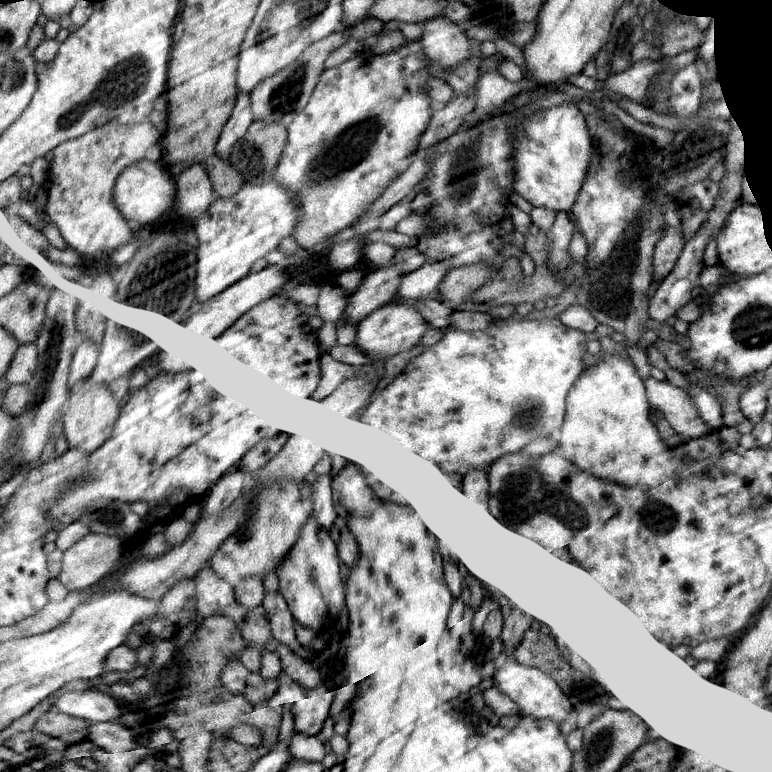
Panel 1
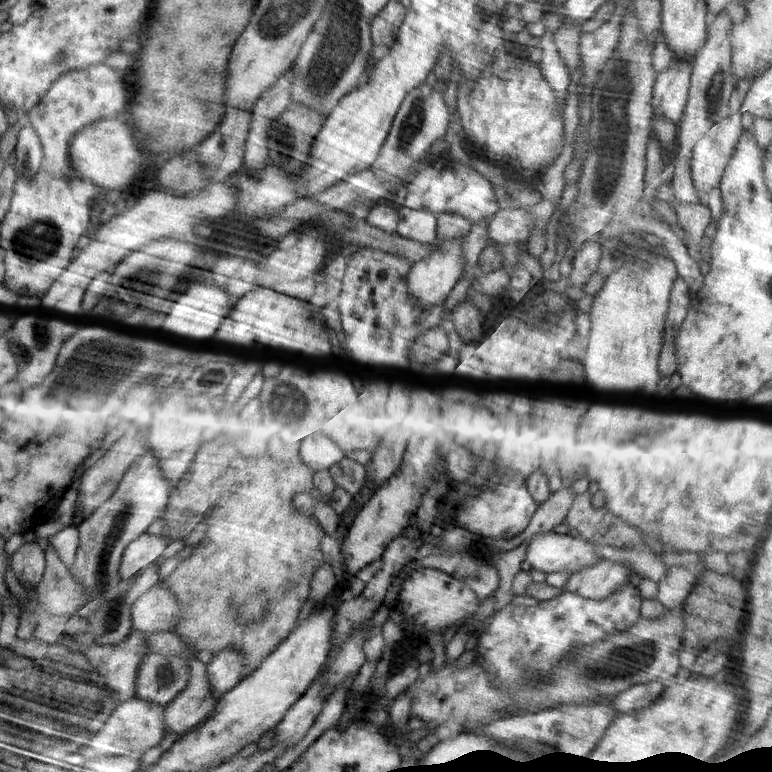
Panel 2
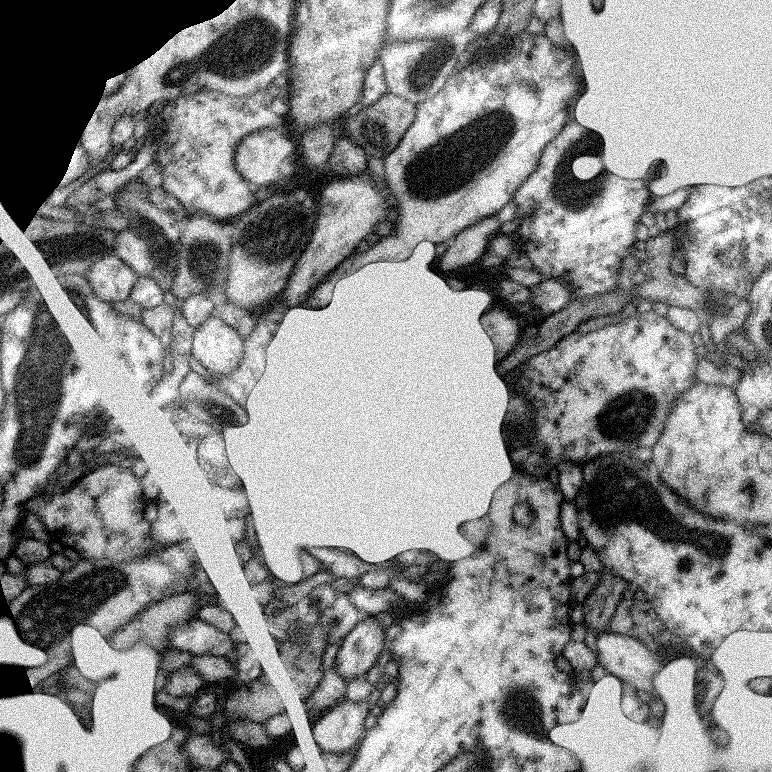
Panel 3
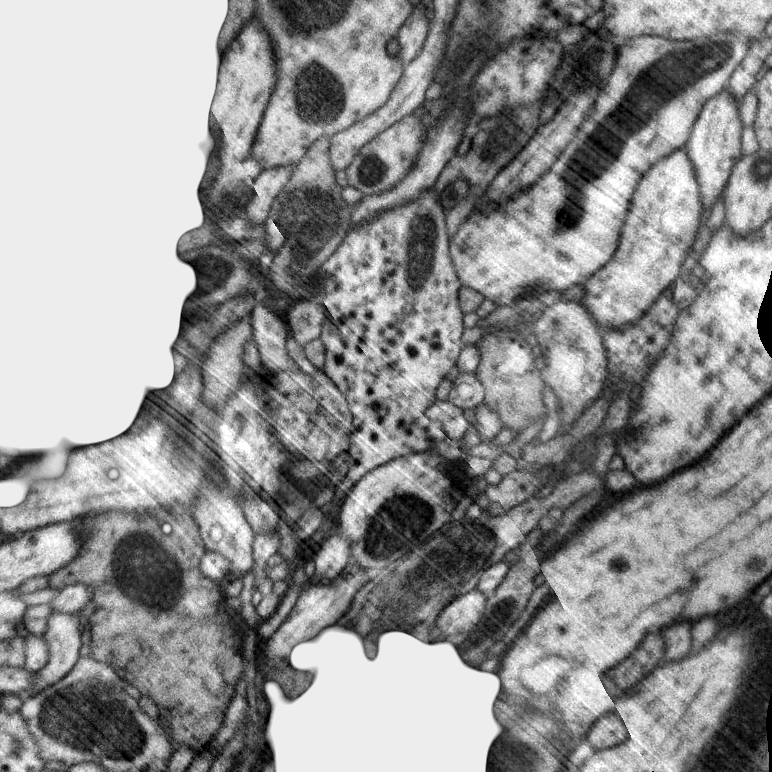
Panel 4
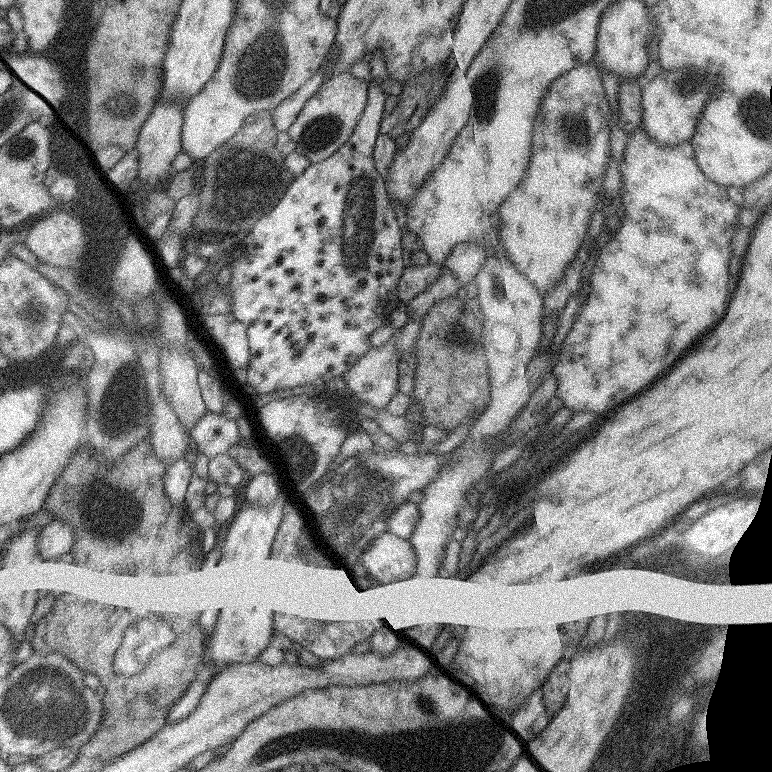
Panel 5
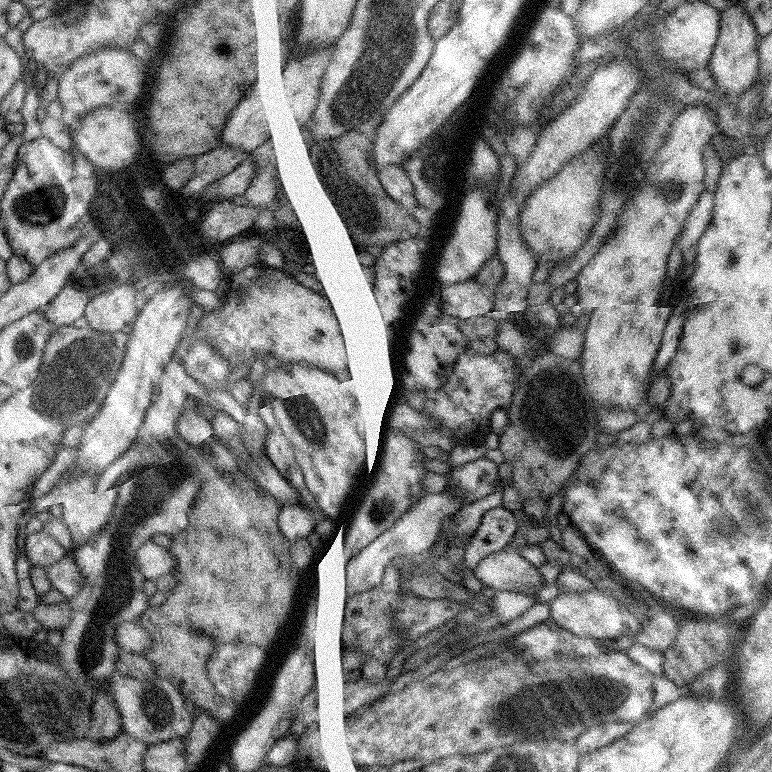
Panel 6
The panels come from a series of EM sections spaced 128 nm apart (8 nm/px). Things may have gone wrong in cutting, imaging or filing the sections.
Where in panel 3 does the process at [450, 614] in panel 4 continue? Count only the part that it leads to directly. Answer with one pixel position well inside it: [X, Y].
[626, 658]

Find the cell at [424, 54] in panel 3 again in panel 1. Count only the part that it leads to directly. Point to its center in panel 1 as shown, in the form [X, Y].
[282, 97]

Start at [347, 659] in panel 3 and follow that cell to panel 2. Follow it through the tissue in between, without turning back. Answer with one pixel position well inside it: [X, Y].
[390, 511]

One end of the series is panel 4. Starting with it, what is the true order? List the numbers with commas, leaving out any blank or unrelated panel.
4, 5, 6, 2, 1, 3

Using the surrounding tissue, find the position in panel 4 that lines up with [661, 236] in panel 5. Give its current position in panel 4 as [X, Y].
[729, 306]

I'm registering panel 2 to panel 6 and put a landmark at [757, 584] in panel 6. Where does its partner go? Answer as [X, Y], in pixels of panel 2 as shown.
[768, 508]

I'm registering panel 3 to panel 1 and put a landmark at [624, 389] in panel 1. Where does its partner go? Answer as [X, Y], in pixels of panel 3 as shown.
[718, 404]

